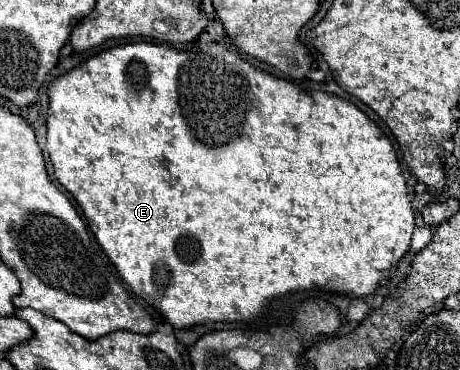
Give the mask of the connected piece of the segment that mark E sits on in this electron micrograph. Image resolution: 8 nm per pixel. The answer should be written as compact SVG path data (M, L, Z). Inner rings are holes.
M127 43L105 49L89 57L81 67L57 77L47 93L47 151L55 179L79 203L97 243L111 259L121 279L175 329L189 329L207 321L253 321L267 313L271 299L297 291L323 289L353 299L367 297L377 289L379 281L389 279L397 271L397 263L411 247L415 229L413 209L397 153L387 135L353 103L321 91L307 93L285 79L251 67L233 49L203 43L199 51L177 51L161 43Z

